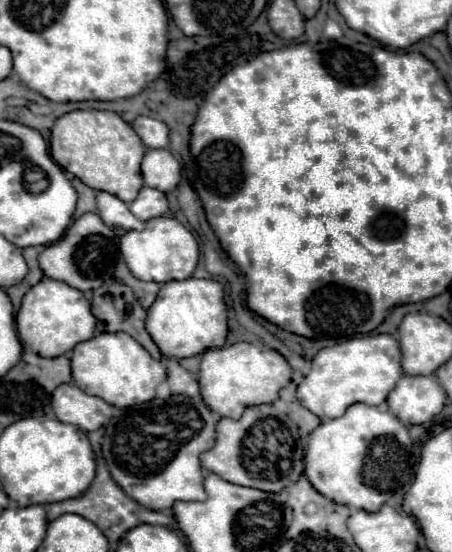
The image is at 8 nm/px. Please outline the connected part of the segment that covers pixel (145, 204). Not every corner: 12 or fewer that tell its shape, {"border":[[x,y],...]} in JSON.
{"border":[[143,187],[129,205],[131,213],[149,221],[167,213],[165,193]]}

